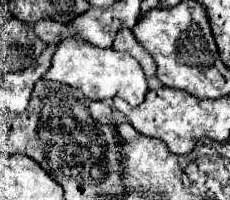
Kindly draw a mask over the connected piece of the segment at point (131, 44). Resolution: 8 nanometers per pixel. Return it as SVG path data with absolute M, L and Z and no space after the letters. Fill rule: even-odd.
M130 29L118 31L112 49L114 49L114 51L126 51L126 53L130 53L130 55L142 65L146 77L150 77L150 75L156 73L156 63L154 63L154 59L148 55L146 49L142 49L142 45L134 39L134 35L132 35Z

